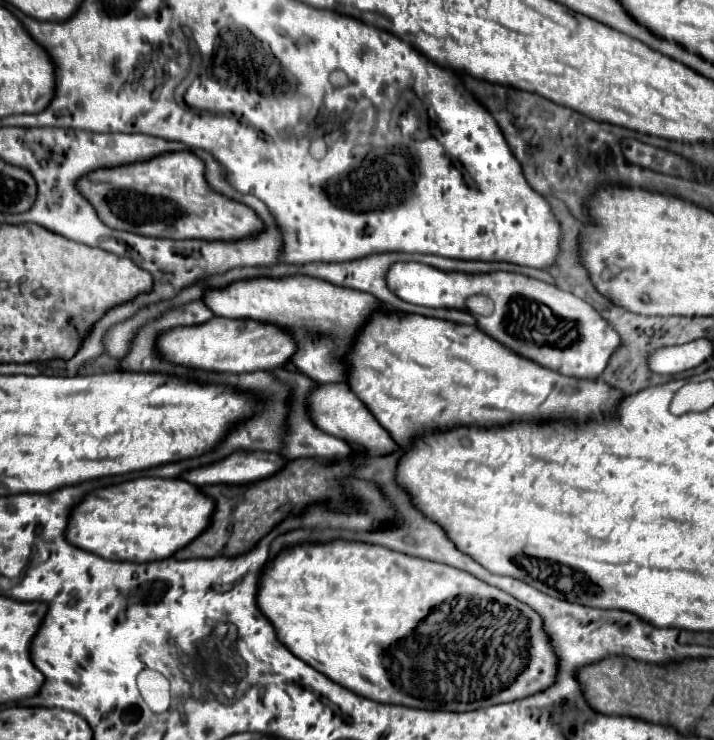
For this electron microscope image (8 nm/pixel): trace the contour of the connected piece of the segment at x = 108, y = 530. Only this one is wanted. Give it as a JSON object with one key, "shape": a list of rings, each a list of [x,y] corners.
{"shape":[[[137,478],[91,492],[71,512],[67,538],[107,560],[153,562],[173,556],[209,528],[213,500],[181,478]]]}

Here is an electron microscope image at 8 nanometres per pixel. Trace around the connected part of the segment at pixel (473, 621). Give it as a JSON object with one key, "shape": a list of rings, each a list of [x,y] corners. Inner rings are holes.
{"shape":[[[335,540],[335,542],[329,542],[329,544],[303,544],[303,546],[299,546],[299,548],[289,548],[289,550],[283,550],[283,552],[277,556],[277,560],[273,560],[271,564],[267,564],[267,568],[265,568],[263,576],[261,576],[261,586],[259,586],[259,596],[257,596],[257,602],[259,602],[259,608],[261,608],[261,610],[265,610],[265,616],[273,622],[273,626],[275,626],[275,630],[277,630],[277,638],[279,638],[285,646],[289,646],[289,650],[291,650],[297,658],[301,658],[303,662],[307,662],[309,666],[313,666],[315,670],[319,670],[321,674],[325,674],[327,678],[331,678],[333,682],[337,682],[337,684],[341,684],[341,686],[345,686],[345,688],[353,690],[355,694],[361,694],[363,698],[373,698],[375,702],[385,702],[385,704],[403,704],[403,706],[409,706],[409,708],[425,708],[425,710],[469,712],[469,710],[487,708],[487,706],[493,706],[493,704],[503,704],[503,702],[521,700],[521,698],[527,698],[527,696],[531,696],[531,694],[543,692],[543,690],[547,690],[551,684],[555,684],[555,678],[557,678],[557,672],[559,672],[559,658],[557,658],[557,654],[555,654],[555,650],[553,650],[553,646],[551,646],[551,640],[549,640],[549,636],[547,636],[547,632],[545,632],[545,628],[543,628],[543,618],[541,618],[541,616],[539,616],[533,608],[529,608],[527,604],[519,602],[519,600],[517,600],[517,598],[513,598],[511,594],[503,592],[501,588],[495,588],[495,586],[491,586],[491,584],[481,582],[479,578],[471,576],[469,572],[463,572],[463,570],[451,568],[451,566],[445,566],[445,564],[429,562],[429,560],[423,560],[423,558],[405,556],[405,554],[401,554],[401,552],[387,550],[385,546],[373,546],[373,544],[361,544],[361,542],[343,542],[343,540]],[[445,598],[457,598],[457,600],[453,600],[453,602],[449,602],[449,604],[443,604],[443,606],[441,606],[441,602],[445,602]],[[433,606],[441,606],[441,608],[429,616],[429,610],[433,610]]]}

